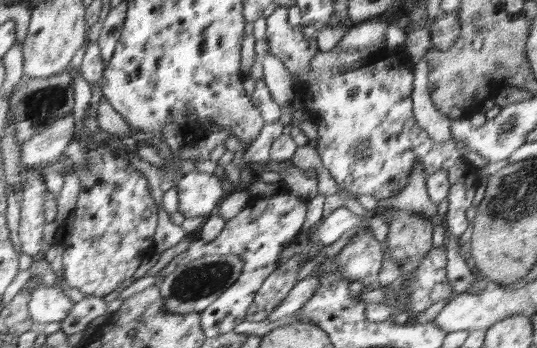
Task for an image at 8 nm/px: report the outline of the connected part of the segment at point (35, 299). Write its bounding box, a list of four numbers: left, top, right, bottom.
[26,280,73,325]

